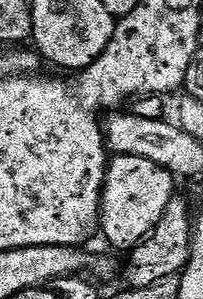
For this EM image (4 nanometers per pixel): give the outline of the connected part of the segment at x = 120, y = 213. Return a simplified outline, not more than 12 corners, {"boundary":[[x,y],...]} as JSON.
{"boundary":[[111,156],[101,236],[133,249],[176,196],[174,174]]}

